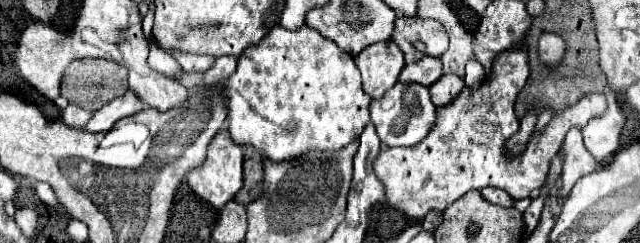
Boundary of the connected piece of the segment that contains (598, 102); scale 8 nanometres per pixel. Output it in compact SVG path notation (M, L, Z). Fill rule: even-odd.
M523 44L521 48L509 50L495 58L493 72L481 88L465 88L453 106L437 108L437 126L433 128L433 134L425 138L425 142L419 142L417 146L383 148L373 162L373 170L385 186L389 206L407 214L409 218L423 220L429 210L443 212L449 204L475 188L495 186L505 190L513 200L527 198L531 190L541 188L549 172L549 162L563 144L567 130L573 126L583 128L591 118L601 116L607 110L607 100L603 94L587 94L575 106L555 114L553 122L543 130L543 134L533 136L523 158L517 158L517 162L509 164L505 158L501 158L501 142L505 142L509 134L517 132L519 122L513 106L527 78L529 58Z

